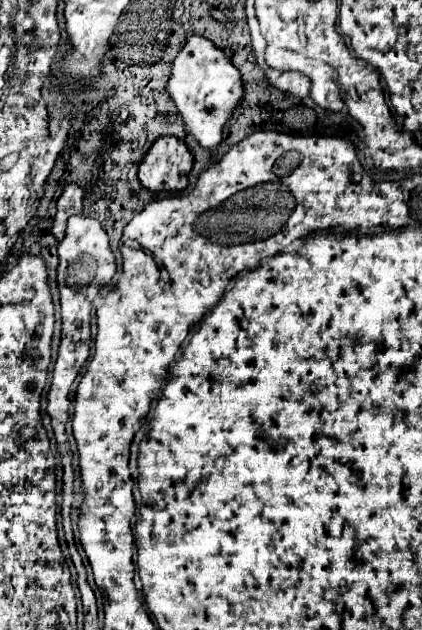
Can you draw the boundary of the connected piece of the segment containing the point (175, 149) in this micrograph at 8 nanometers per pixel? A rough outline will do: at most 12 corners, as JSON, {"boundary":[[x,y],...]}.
{"boundary":[[159,138],[139,164],[151,192],[181,192],[193,154]]}

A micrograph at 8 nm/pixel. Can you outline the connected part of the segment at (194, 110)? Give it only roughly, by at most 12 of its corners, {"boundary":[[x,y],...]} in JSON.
{"boundary":[[191,36],[167,94],[206,149],[243,98],[239,70]]}

